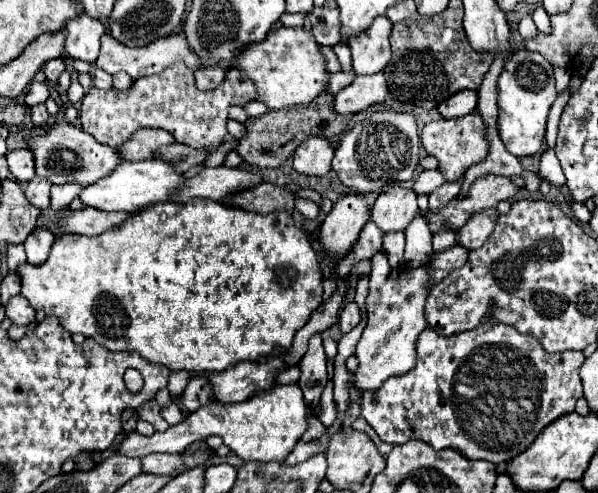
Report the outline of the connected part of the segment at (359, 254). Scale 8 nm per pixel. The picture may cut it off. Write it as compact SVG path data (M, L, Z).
M367 222L361 230L359 240L355 242L355 248L351 248L351 252L347 252L347 256L343 256L343 260L339 260L339 276L347 276L347 272L353 270L353 266L361 260L371 260L371 256L375 256L375 252L381 250L381 238L383 232L377 228L375 222Z

